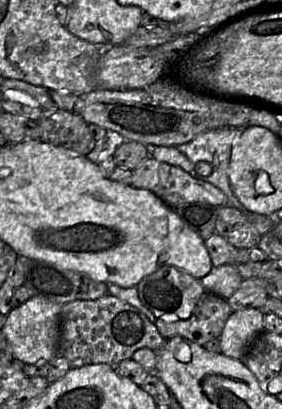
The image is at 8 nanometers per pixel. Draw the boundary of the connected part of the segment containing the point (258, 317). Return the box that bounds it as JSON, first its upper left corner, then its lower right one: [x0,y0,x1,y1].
[220,309,264,360]

